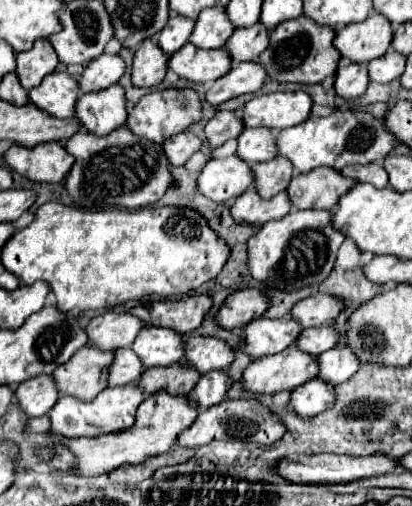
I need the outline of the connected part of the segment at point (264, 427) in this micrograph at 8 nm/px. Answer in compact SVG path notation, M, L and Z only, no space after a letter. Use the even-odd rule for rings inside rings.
M255 397L251 399L225 399L217 403L215 407L209 407L199 413L197 421L179 435L177 445L179 447L193 447L199 449L211 441L223 439L223 441L253 441L261 445L273 445L285 435L287 427L279 421L277 415L271 413L269 407L261 405Z

